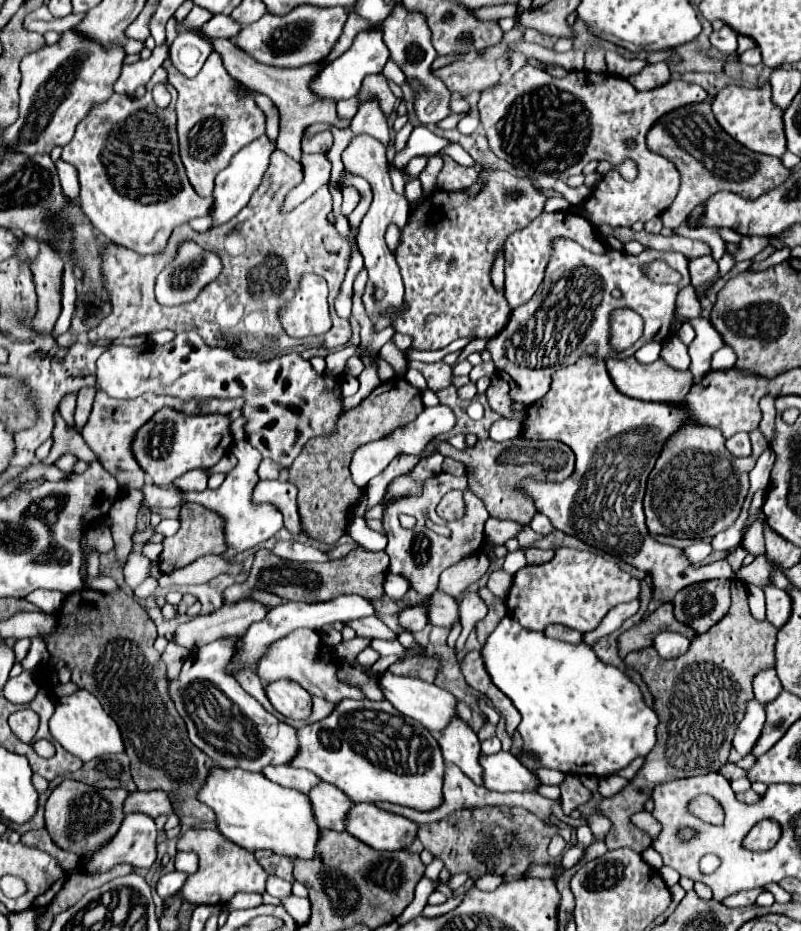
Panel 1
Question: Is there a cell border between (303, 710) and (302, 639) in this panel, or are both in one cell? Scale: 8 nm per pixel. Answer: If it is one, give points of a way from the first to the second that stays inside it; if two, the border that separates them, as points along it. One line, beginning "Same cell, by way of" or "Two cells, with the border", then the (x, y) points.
Two cells, with the border (264, 685), (276, 680), (294, 680), (295, 683), (300, 684), (312, 696)

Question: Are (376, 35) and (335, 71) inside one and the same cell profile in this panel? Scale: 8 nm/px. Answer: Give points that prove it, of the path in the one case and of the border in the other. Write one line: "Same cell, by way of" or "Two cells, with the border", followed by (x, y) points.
Same cell, by way of (360, 61)

